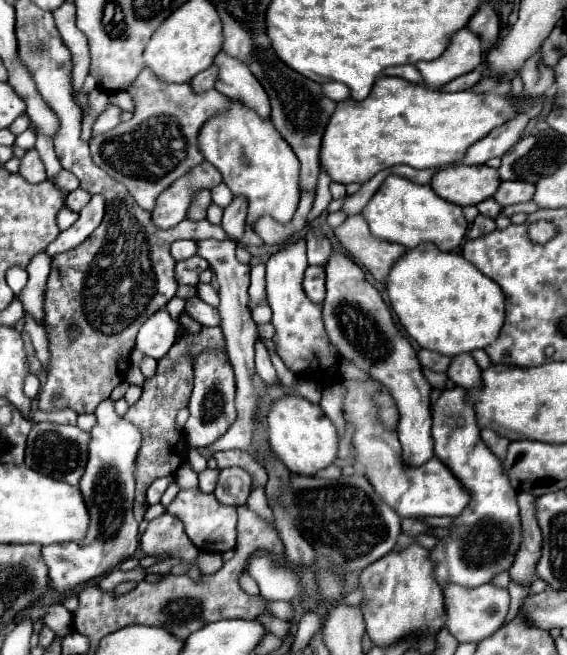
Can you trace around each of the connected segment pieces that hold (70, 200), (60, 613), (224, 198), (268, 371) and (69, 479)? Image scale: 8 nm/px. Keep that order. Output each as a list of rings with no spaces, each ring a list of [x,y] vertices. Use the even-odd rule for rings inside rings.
[[[75,189],[75,191],[71,191],[71,193],[67,195],[67,207],[69,207],[71,211],[79,213],[79,211],[89,203],[89,199],[91,199],[91,195],[89,195],[87,191]]]
[[[61,603],[53,605],[53,607],[49,609],[49,613],[43,617],[45,625],[49,625],[49,627],[55,631],[55,635],[61,637],[61,639],[73,631],[71,619],[73,619],[73,615],[71,615]]]
[[[225,183],[213,187],[211,193],[213,193],[213,203],[219,205],[219,207],[227,207],[231,203],[231,199],[233,199],[233,193],[229,191],[229,187],[225,187]]]
[[[261,341],[255,343],[255,369],[257,369],[259,377],[261,377],[265,383],[277,383],[277,381],[279,381],[279,377],[277,377],[277,373],[275,373],[275,367],[273,367],[273,363],[271,363],[271,359],[269,359],[267,347],[265,347]]]
[[[35,423],[27,439],[25,463],[41,475],[65,481],[69,485],[77,485],[87,465],[87,445],[89,433],[81,431],[79,427],[57,423]]]

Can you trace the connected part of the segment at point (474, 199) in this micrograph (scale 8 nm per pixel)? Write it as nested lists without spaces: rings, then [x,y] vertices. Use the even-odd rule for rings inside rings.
[[[459,165],[439,171],[431,187],[433,191],[455,205],[477,205],[495,195],[501,185],[497,169],[487,165]]]

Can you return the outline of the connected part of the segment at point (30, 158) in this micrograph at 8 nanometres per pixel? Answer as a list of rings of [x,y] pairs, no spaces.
[[[35,149],[27,151],[23,157],[21,157],[21,165],[19,165],[19,175],[29,181],[29,183],[41,183],[47,179],[47,173],[45,173],[45,167],[37,155]]]

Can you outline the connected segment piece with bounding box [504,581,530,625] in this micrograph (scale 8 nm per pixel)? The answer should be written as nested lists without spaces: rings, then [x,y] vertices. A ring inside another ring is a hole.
[[[514,581],[510,582],[508,591],[510,594],[510,606],[504,625],[509,623],[517,615],[523,599],[530,595],[529,587],[523,587]]]

